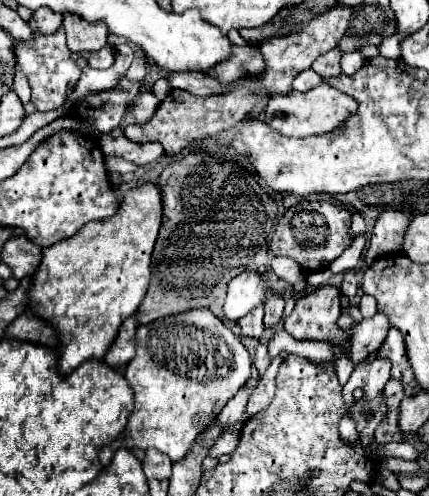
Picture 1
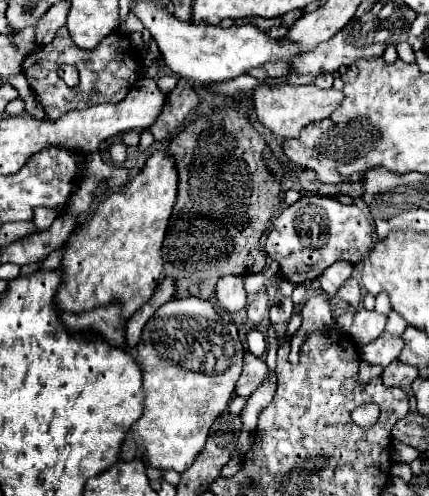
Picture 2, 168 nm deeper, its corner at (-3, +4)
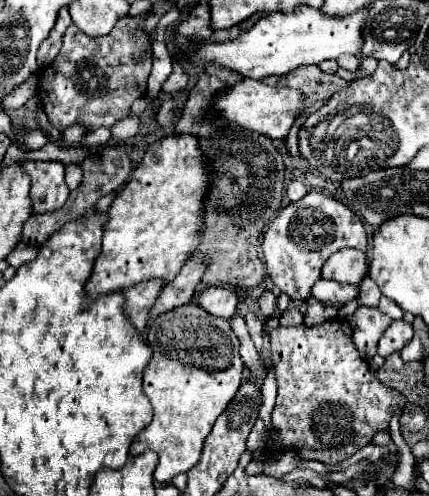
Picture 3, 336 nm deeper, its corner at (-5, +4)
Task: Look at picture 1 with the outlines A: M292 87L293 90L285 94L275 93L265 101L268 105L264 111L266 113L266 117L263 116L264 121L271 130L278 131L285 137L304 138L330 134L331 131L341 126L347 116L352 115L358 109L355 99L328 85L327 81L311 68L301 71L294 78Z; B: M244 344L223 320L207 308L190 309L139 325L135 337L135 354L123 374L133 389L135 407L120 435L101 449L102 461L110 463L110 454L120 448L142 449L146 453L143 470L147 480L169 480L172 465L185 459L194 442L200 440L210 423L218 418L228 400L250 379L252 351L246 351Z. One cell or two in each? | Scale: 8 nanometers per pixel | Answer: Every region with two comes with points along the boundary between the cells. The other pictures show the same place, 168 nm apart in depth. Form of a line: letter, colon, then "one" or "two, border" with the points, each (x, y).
A: two, border (323, 80), (307, 90), (293, 90)
B: two, border (145, 451), (148, 448), (156, 448), (163, 452), (171, 460), (172, 464)

